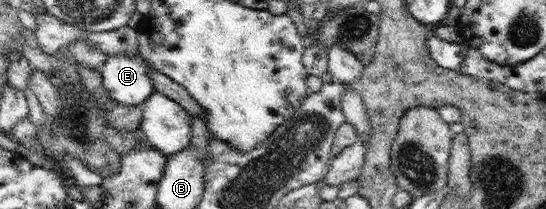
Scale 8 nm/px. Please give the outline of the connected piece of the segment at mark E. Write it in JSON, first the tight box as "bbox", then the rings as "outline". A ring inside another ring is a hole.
{"bbox":[101,50,153,106],"outline":[[[137,50],[133,55],[117,53],[105,59],[101,66],[103,86],[115,101],[142,106],[153,93],[148,61]]]}

